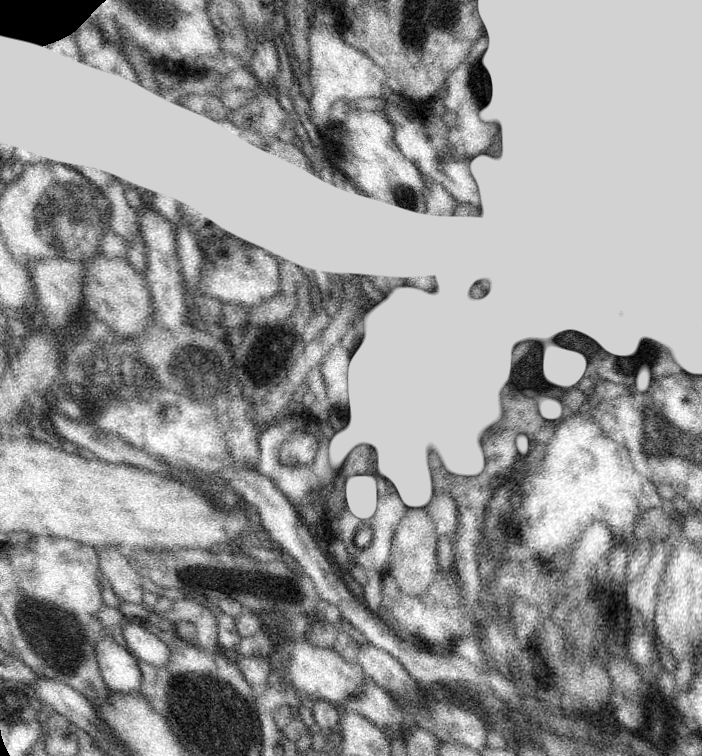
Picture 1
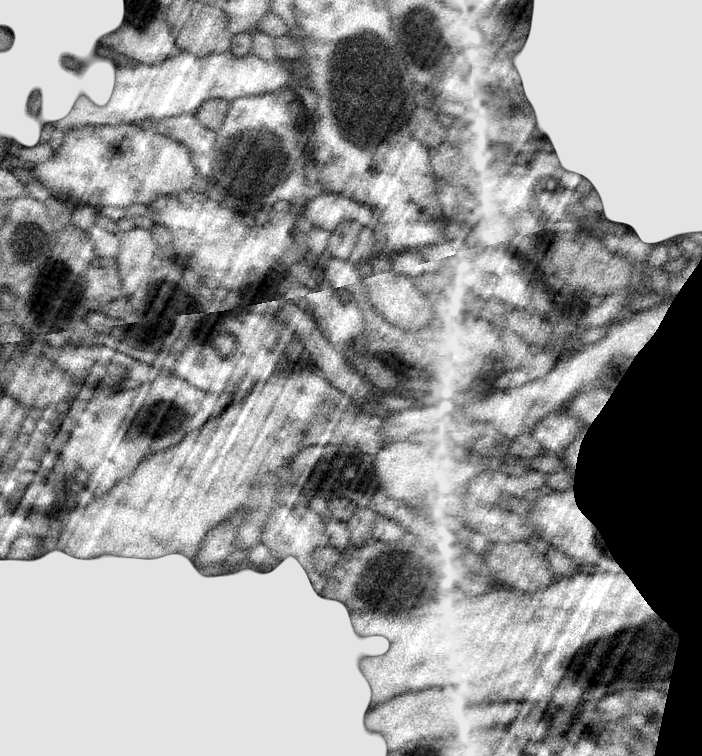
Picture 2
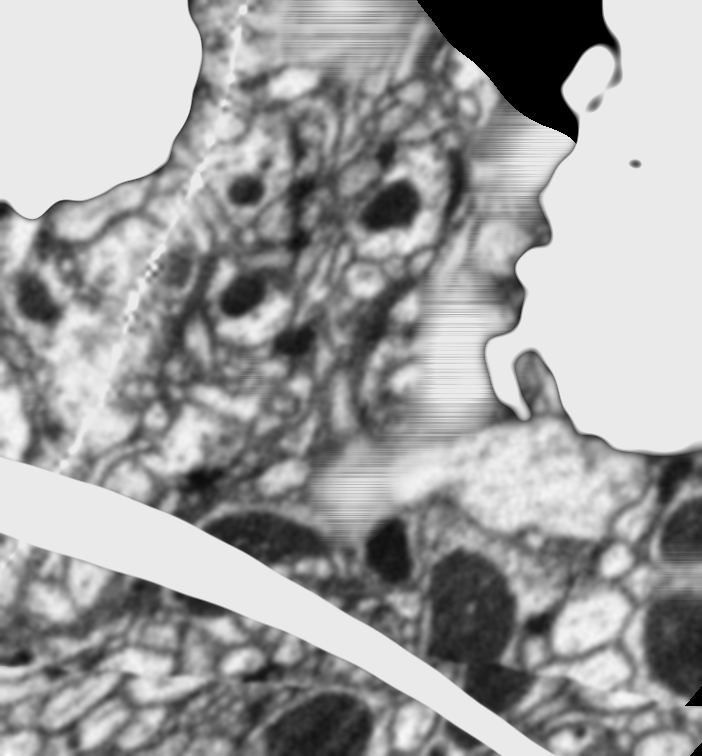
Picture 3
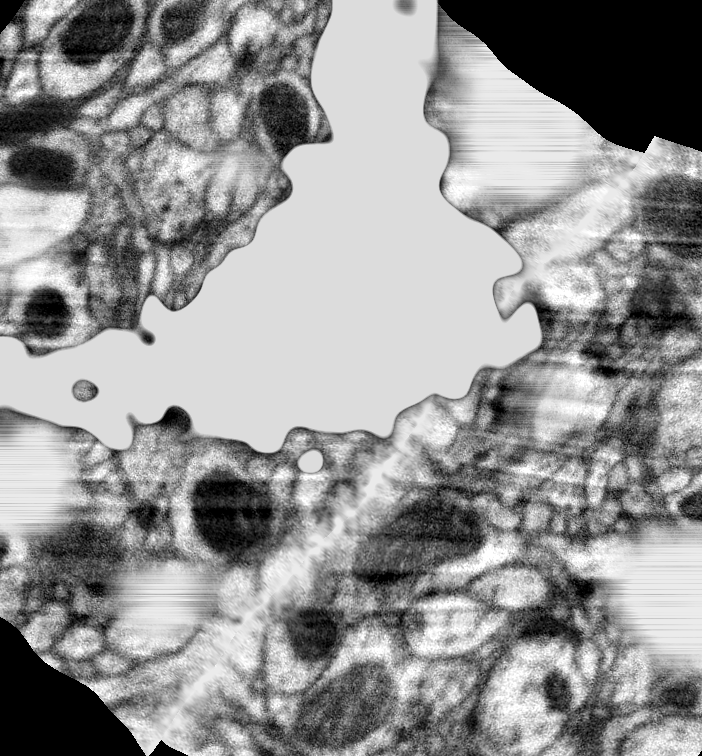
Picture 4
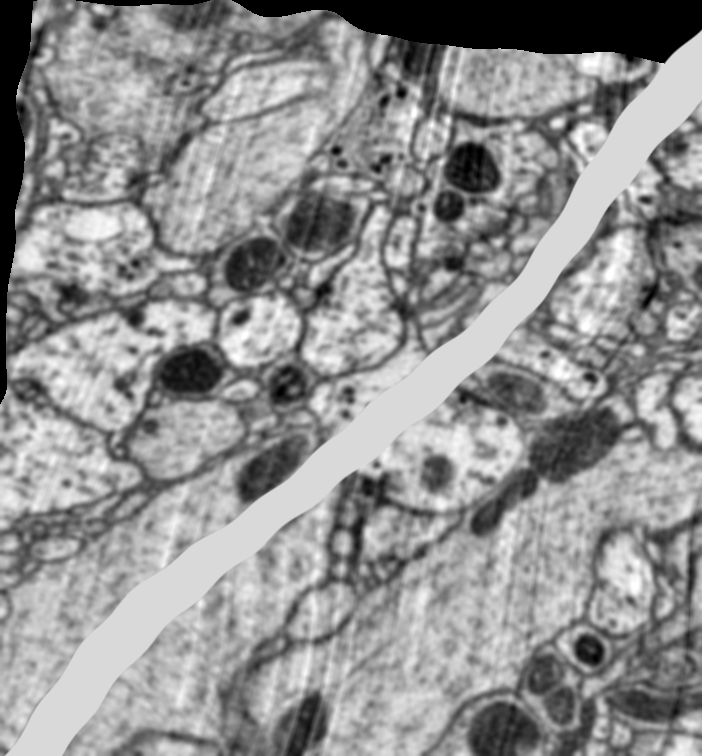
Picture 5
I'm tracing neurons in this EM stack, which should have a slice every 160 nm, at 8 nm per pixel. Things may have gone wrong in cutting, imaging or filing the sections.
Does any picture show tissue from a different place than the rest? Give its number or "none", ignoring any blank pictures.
5

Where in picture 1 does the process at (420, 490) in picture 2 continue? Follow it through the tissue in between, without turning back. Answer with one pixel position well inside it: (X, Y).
(321, 673)

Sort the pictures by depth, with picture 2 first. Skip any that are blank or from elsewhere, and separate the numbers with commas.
2, 1, 3, 4

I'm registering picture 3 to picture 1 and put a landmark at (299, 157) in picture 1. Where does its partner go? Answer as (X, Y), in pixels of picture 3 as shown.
(357, 181)

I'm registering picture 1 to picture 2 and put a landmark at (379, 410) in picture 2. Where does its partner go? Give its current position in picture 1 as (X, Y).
(332, 603)

